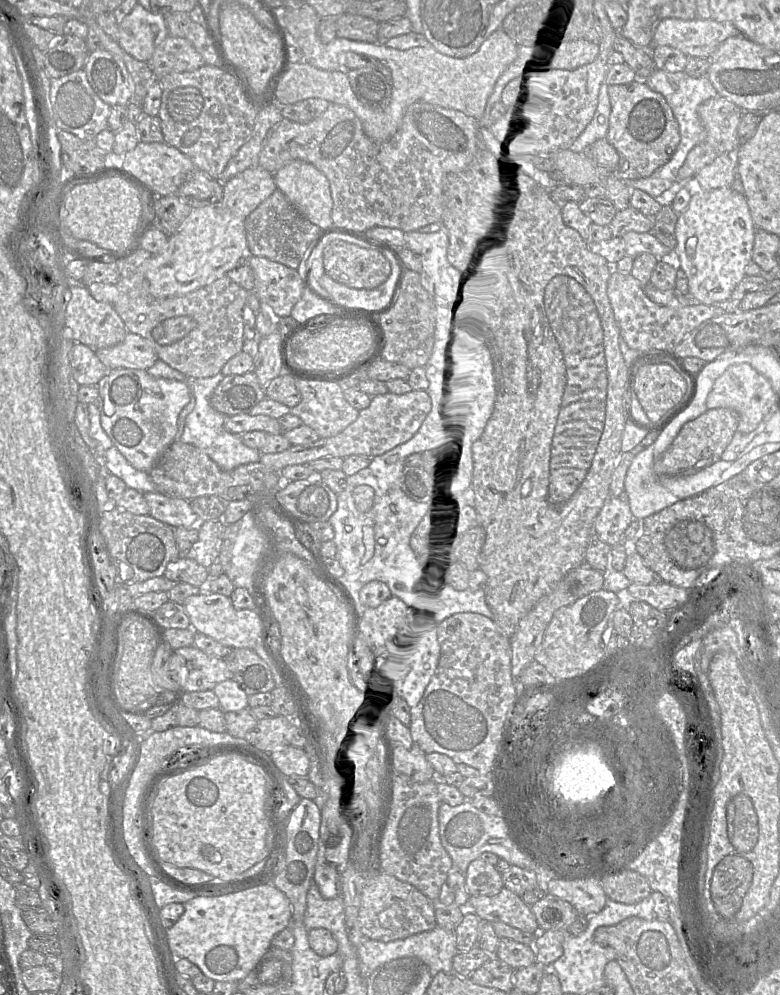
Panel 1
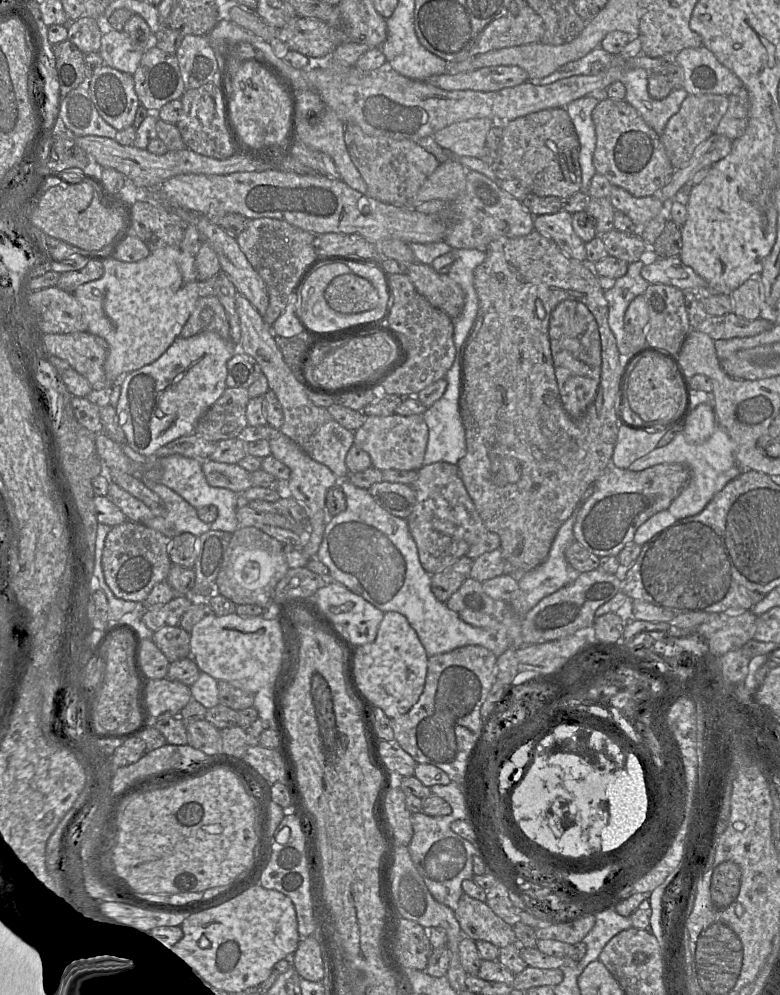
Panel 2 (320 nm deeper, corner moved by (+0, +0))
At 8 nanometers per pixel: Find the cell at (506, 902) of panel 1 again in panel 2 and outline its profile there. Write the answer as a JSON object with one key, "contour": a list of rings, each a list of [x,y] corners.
{"contour":[[[462,894],[455,910],[455,917],[463,936],[474,941],[487,941],[499,949],[516,944],[513,926],[496,915],[486,902]]]}

